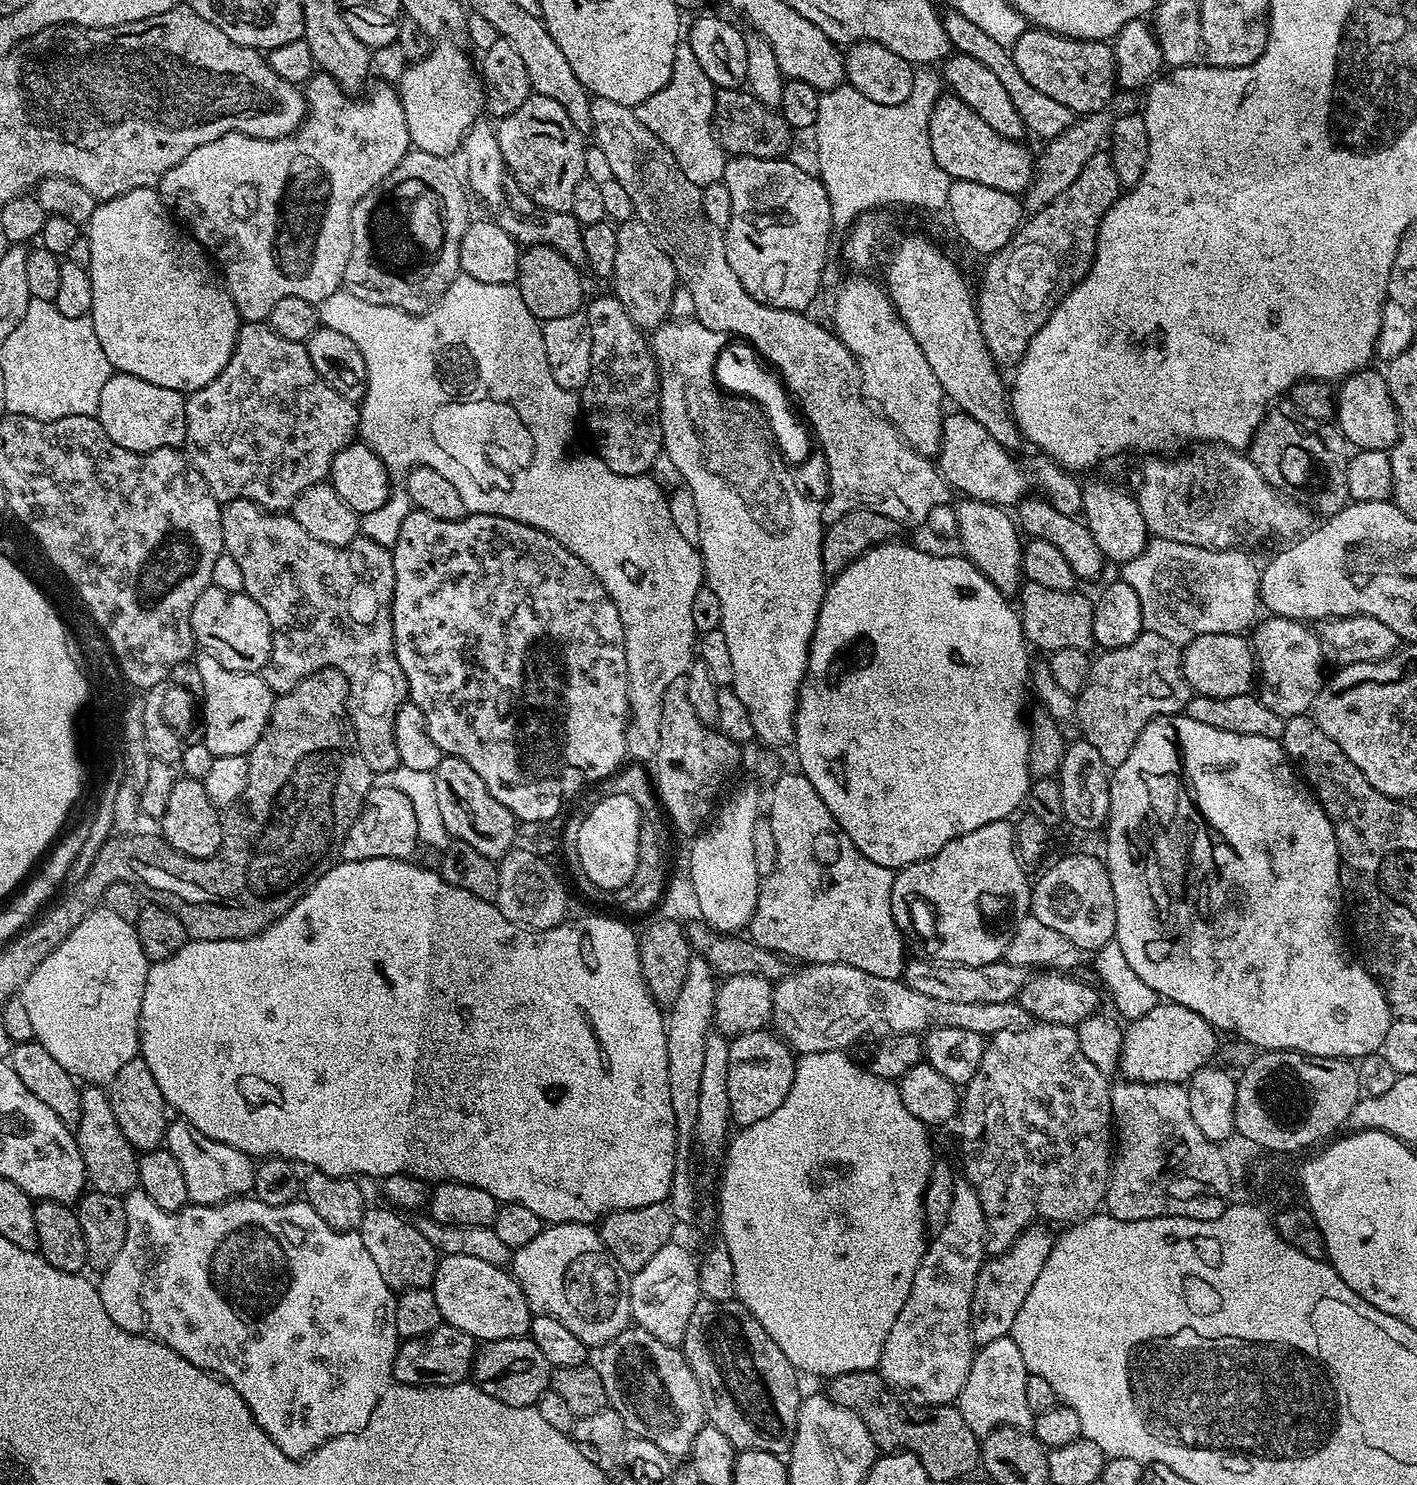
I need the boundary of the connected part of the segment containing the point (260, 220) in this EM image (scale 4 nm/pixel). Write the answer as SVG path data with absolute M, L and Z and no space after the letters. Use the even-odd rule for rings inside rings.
M314 74L303 89L304 99L308 101L308 115L292 135L277 140L263 140L241 132L227 132L214 142L198 146L198 150L190 150L190 154L186 154L186 158L182 158L178 166L166 170L166 174L161 178L158 185L160 197L173 217L185 229L189 228L187 231L191 239L199 242L201 248L214 261L241 321L250 324L267 321L268 315L274 310L274 302L282 302L282 298L302 298L319 306L326 298L330 298L330 294L341 291L346 274L346 262L350 262L352 257L352 212L365 196L375 193L383 185L384 179L392 173L394 166L398 166L398 162L402 162L402 158L412 148L410 130L406 130L406 110L402 110L400 93L395 87L382 87L384 88L374 89L372 93L369 91L363 98L357 98L343 92L338 82L334 82L334 78L325 74Z

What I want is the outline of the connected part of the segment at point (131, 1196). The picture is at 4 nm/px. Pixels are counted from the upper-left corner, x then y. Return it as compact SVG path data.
M139 1190L129 1192L127 1196L123 1197L123 1201L124 1209L126 1210L126 1242L122 1242L122 1250L118 1250L118 1255L115 1256L114 1262L110 1262L110 1266L103 1269L101 1276L104 1277L98 1280L102 1306L106 1306L106 1314L110 1314L110 1318L115 1324L122 1326L122 1330L126 1330L135 1336L149 1336L152 1340L157 1340L158 1343L166 1345L167 1348L174 1350L182 1358L186 1358L186 1362L198 1366L204 1372L211 1372L212 1375L225 1380L231 1388L238 1390L238 1394L246 1402L246 1406L251 1410L253 1418L258 1422L258 1426L262 1430L266 1430L266 1434L278 1446L278 1450L282 1450L282 1454L286 1454L294 1462L303 1461L310 1450L314 1450L322 1444L335 1442L341 1436L357 1436L363 1430L366 1422L370 1422L370 1414L374 1414L374 1406L378 1406L382 1394L393 1383L392 1366L396 1357L396 1349L402 1343L402 1337L400 1337L398 1330L394 1326L397 1293L390 1286L386 1286L386 1282L382 1278L382 1273L378 1271L378 1265L374 1262L374 1258L370 1258L370 1254L366 1251L366 1246L362 1246L362 1238L359 1231L339 1232L330 1226L326 1226L326 1222L322 1222L322 1218L318 1218L318 1214L314 1214L314 1210L310 1205L300 1198L293 1200L291 1204L283 1204L282 1206L266 1206L266 1202L255 1198L225 1200L223 1204L189 1203L176 1212L167 1212L162 1210L162 1206L154 1206L154 1202L150 1202L150 1198L146 1198L146 1194Z

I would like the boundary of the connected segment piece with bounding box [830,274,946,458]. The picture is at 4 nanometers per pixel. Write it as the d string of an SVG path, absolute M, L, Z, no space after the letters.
M852 274L848 281L840 288L840 293L836 296L836 309L832 312L831 327L840 341L848 347L850 354L855 358L856 364L860 367L860 386L869 401L878 409L881 416L885 416L895 428L898 434L908 443L908 445L918 454L929 458L935 457L940 451L940 439L942 438L942 430L944 429L944 417L946 415L946 397L942 386L938 382L938 377L934 375L934 370L930 370L930 362L926 362L926 354L922 354L922 350L918 350L918 342L914 342L914 334L910 334L910 330L906 330L906 326L902 322L902 318L896 313L896 307L892 304L892 300L888 296L887 291L879 283L875 284L870 277L864 276L868 274Z

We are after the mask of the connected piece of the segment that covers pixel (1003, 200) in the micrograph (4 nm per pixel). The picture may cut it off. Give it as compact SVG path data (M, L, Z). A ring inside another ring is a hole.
M952 180L946 215L952 219L956 232L976 252L991 254L1011 244L1016 231L1026 216L1026 209L1019 195L1006 190L994 190L994 186L982 186L982 182Z

